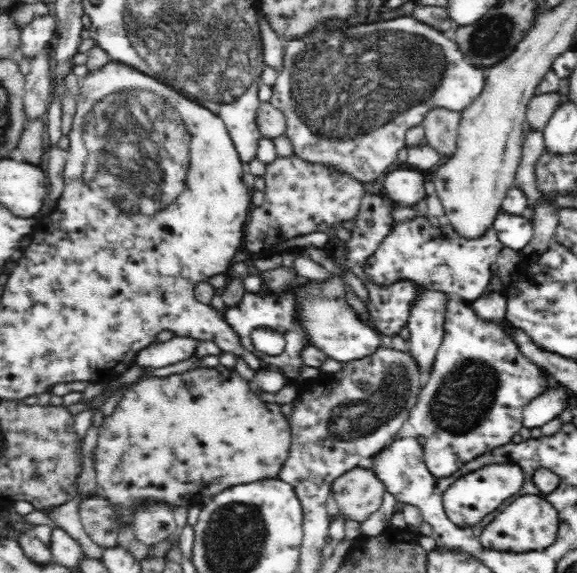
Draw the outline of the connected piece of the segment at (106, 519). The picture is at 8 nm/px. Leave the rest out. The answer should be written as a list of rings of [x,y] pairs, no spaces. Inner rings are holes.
[[[85,499],[78,509],[78,515],[88,536],[102,548],[117,546],[116,515],[113,506],[105,499]]]

